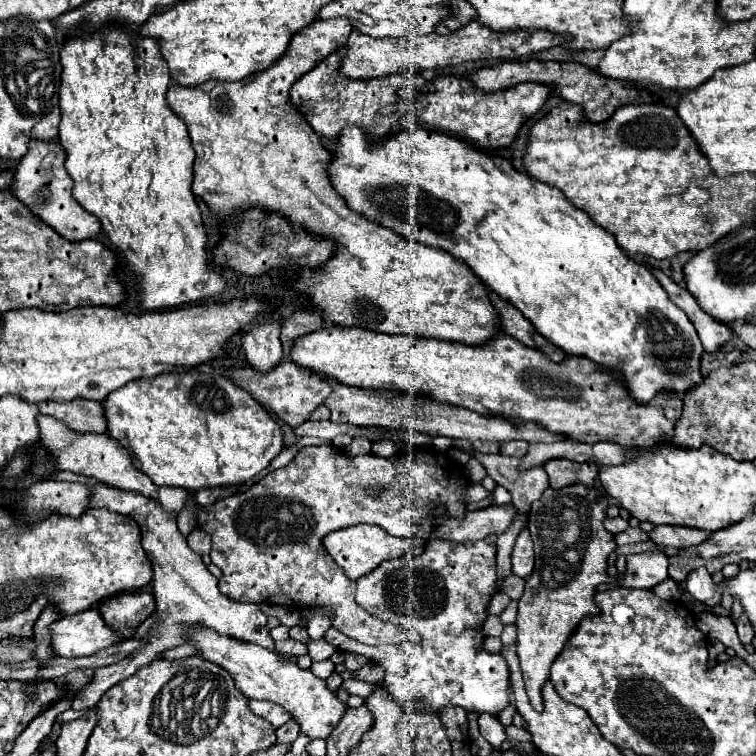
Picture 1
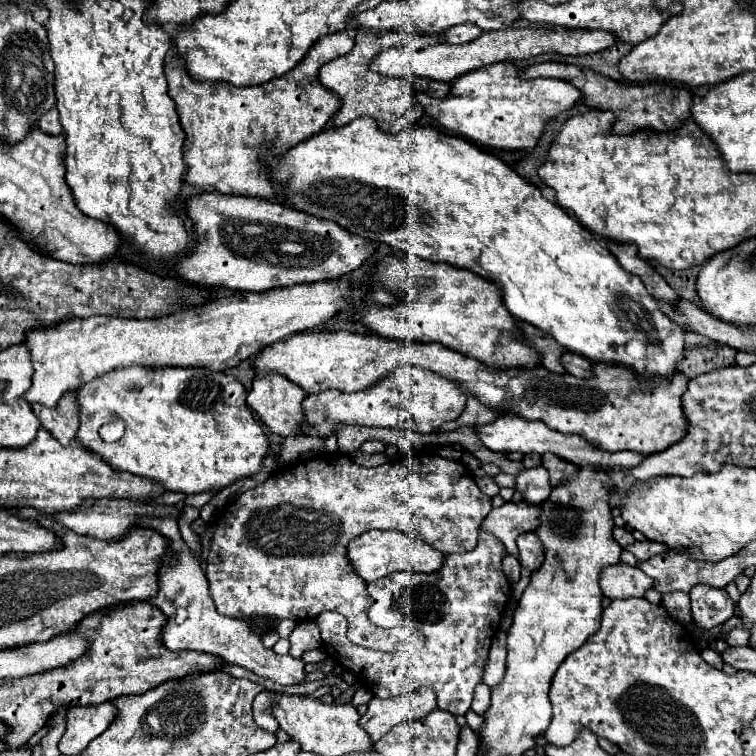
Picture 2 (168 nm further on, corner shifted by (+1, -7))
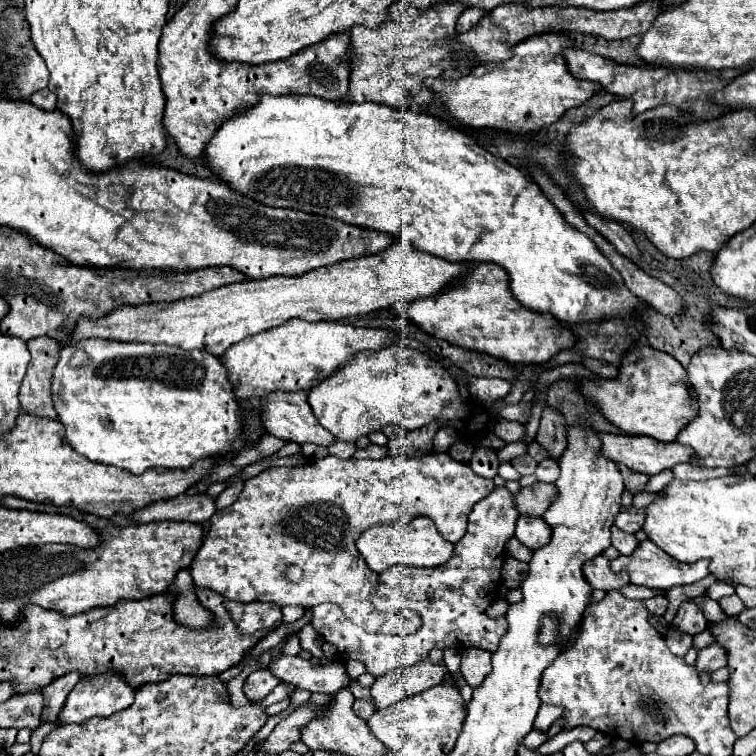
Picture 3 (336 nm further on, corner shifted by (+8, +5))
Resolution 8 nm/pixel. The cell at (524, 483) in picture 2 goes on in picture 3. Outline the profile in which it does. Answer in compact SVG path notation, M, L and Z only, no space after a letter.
M546 458L546 460L538 462L534 474L536 474L536 480L538 480L538 482L554 483L559 477L560 468L554 460Z

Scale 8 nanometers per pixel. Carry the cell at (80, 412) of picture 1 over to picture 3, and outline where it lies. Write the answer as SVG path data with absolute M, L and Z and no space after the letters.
M48 336L32 338L26 342L32 354L28 372L20 386L20 404L26 414L58 418L52 404L52 372L56 368L60 344Z

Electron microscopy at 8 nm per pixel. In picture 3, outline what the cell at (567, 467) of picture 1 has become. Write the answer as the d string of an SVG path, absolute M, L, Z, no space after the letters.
M546 408L540 420L536 442L550 454L552 460L558 460L566 448L566 436L564 436L566 420L552 408Z

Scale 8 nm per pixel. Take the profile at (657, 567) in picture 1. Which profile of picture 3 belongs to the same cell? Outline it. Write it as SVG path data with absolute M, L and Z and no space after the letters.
M596 556L596 560L588 560L588 564L584 564L584 576L592 584L592 588L604 592L628 586L628 576L624 576L624 572L612 572L610 560L606 556Z

